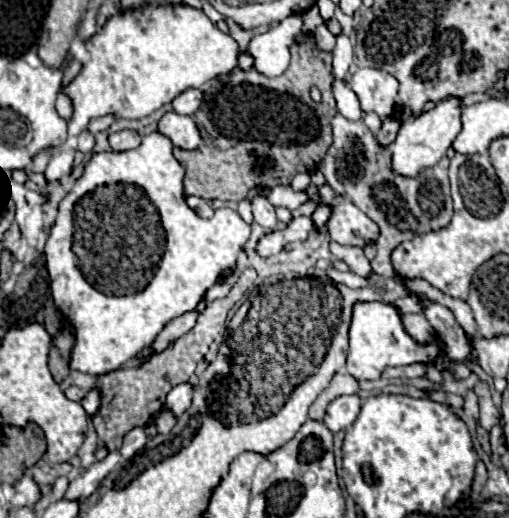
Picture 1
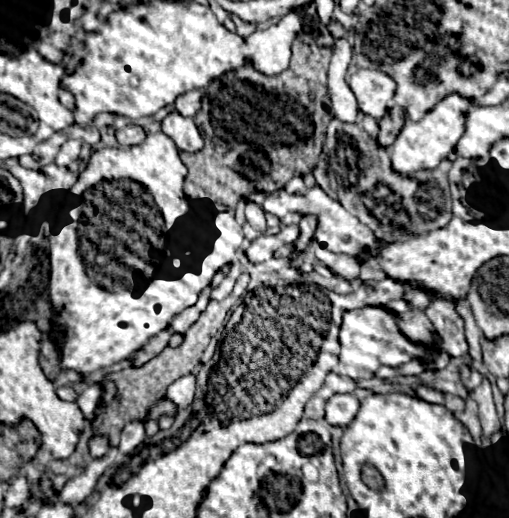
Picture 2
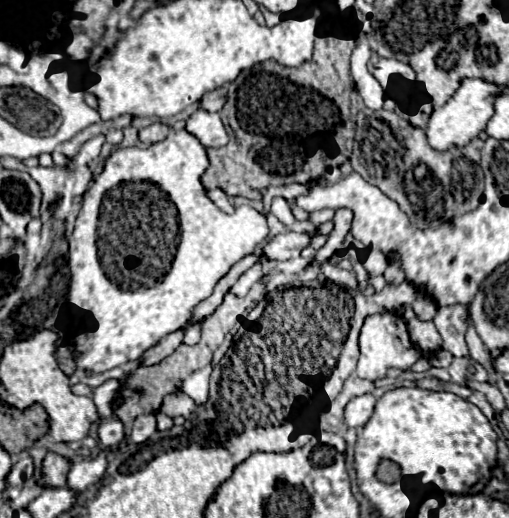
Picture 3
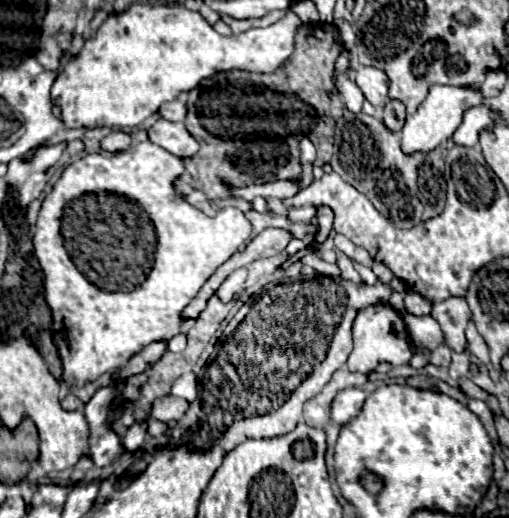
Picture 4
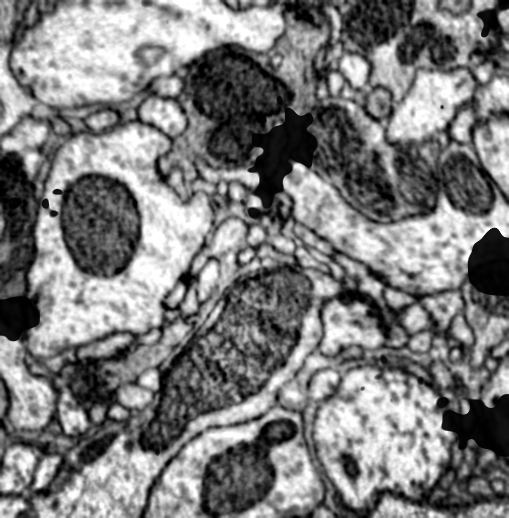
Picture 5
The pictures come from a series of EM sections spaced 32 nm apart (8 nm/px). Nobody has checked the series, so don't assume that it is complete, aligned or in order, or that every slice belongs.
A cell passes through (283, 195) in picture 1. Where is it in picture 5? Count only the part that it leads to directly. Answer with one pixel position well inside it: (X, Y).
(476, 227)

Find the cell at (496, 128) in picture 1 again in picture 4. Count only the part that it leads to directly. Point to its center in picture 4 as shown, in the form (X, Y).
(480, 118)

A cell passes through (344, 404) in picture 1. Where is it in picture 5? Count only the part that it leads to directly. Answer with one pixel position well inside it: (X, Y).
(323, 386)

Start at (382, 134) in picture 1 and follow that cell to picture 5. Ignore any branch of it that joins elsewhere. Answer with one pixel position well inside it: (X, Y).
(378, 105)

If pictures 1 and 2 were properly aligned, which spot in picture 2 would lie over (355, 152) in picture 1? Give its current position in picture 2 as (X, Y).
(349, 157)

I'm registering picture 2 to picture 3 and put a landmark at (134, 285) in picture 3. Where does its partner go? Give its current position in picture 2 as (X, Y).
(116, 285)

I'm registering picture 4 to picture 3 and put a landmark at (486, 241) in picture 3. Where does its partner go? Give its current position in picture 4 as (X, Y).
(462, 242)

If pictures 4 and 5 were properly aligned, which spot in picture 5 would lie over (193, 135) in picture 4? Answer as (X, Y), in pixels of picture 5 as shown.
(187, 112)

